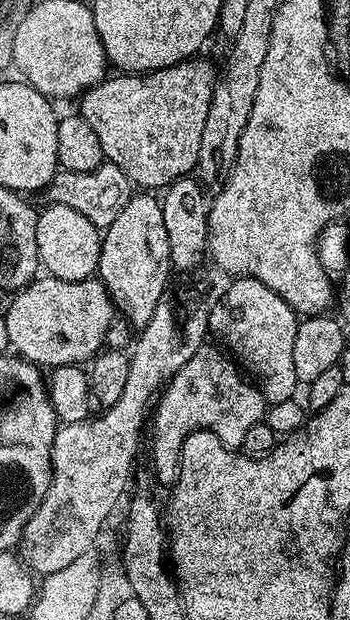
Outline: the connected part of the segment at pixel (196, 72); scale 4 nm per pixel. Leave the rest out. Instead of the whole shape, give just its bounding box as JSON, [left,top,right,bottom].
[77,57,217,188]

